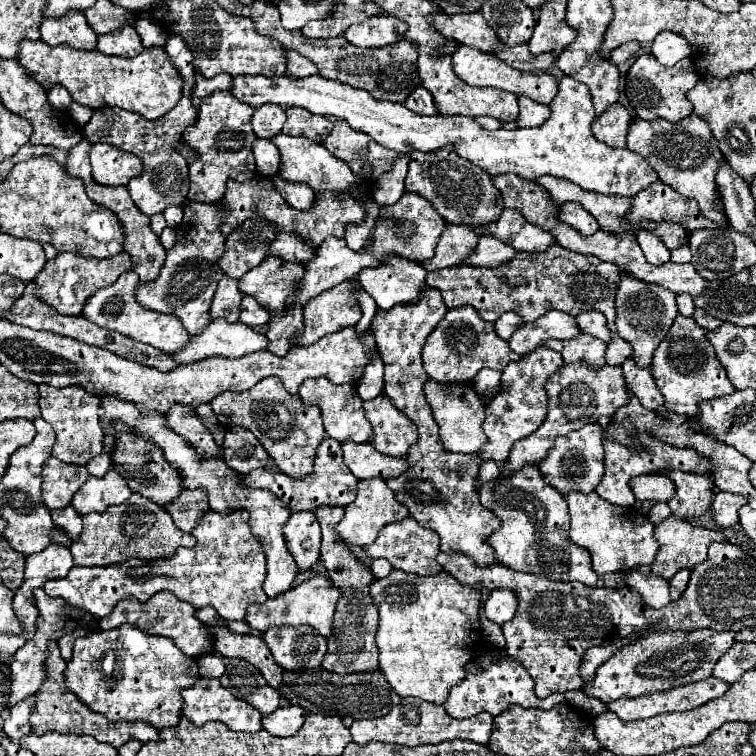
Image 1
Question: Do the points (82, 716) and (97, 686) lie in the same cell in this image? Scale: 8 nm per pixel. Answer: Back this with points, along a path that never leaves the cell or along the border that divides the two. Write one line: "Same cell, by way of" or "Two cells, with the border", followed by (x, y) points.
Two cells, with the border (73, 694), (76, 694), (79, 700), (89, 706), (91, 710), (106, 716), (109, 722), (120, 722), (121, 720), (128, 720), (129, 722), (141, 721)

